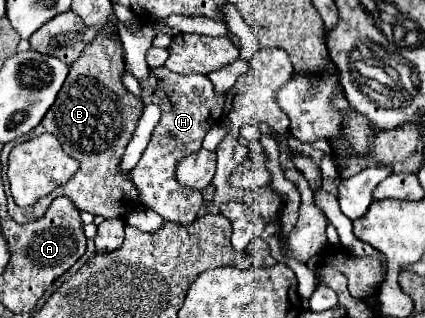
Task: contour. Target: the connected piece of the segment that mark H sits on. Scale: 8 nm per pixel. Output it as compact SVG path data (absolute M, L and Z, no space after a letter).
M165 66L151 68L149 76L141 80L139 84L141 84L139 100L143 102L143 106L157 104L161 108L161 120L155 126L151 140L145 152L141 154L137 166L129 174L131 182L135 184L143 206L157 212L163 220L187 226L197 218L203 198L201 198L201 192L183 188L175 180L175 164L181 158L201 150L201 142L205 134L221 120L225 94L215 92L211 80L205 74L181 76L181 74L171 72Z

